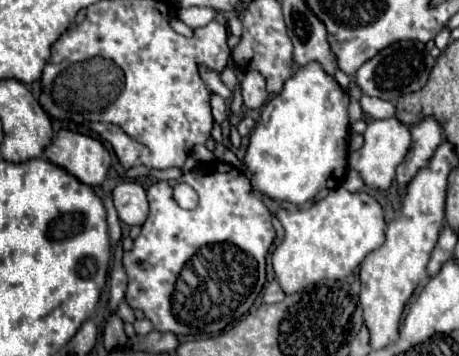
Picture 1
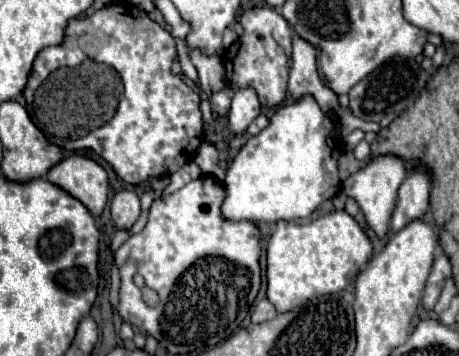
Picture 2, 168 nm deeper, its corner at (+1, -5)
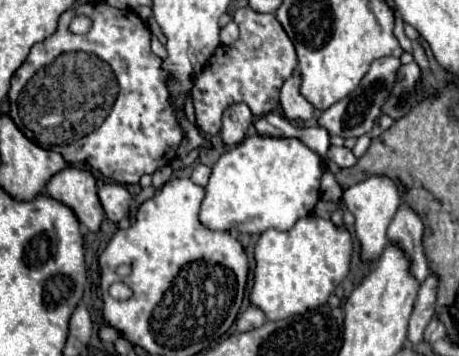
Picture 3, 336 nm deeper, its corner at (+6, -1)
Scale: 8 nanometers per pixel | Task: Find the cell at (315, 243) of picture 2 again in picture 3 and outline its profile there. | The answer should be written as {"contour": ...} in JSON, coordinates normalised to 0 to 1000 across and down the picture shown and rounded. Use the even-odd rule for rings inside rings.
{"contour":[[[667,607],[654,612],[627,652],[610,652],[597,640],[571,652],[558,680],[553,719],[558,719],[558,770],[553,770],[558,781],[545,831],[549,854],[575,871],[584,899],[614,899],[623,888],[641,888],[706,854],[715,831],[728,820],[728,809],[758,775],[767,730],[767,663],[749,635],[728,635],[719,618]]]}

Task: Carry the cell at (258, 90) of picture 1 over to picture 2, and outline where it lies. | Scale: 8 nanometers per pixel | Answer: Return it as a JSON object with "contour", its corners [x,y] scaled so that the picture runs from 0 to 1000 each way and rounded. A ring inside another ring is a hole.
{"contour":[[[551,247],[516,253],[499,309],[495,376],[529,376],[538,354],[569,320],[569,292]]]}

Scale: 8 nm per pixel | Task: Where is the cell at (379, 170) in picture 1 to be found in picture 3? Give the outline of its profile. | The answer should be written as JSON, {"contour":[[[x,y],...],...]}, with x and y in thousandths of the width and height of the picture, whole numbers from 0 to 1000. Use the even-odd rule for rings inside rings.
{"contour":[[[810,489],[802,494],[797,506],[763,522],[749,534],[745,545],[745,562],[754,573],[754,584],[771,601],[776,612],[776,663],[789,685],[789,725],[793,730],[819,730],[837,691],[845,685],[845,663],[841,663],[841,640],[850,629],[850,618],[858,612],[858,596],[867,590],[876,556],[871,556],[871,539],[867,539],[867,522],[845,500],[845,494],[832,494],[832,489]]]}

